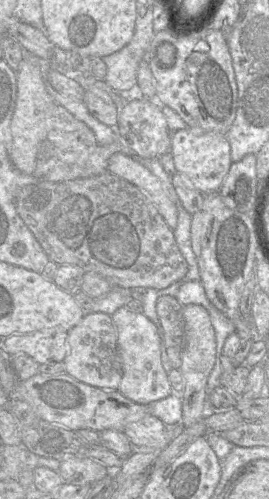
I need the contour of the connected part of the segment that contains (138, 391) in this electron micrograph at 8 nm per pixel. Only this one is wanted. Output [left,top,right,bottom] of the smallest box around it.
[111,306,173,405]

